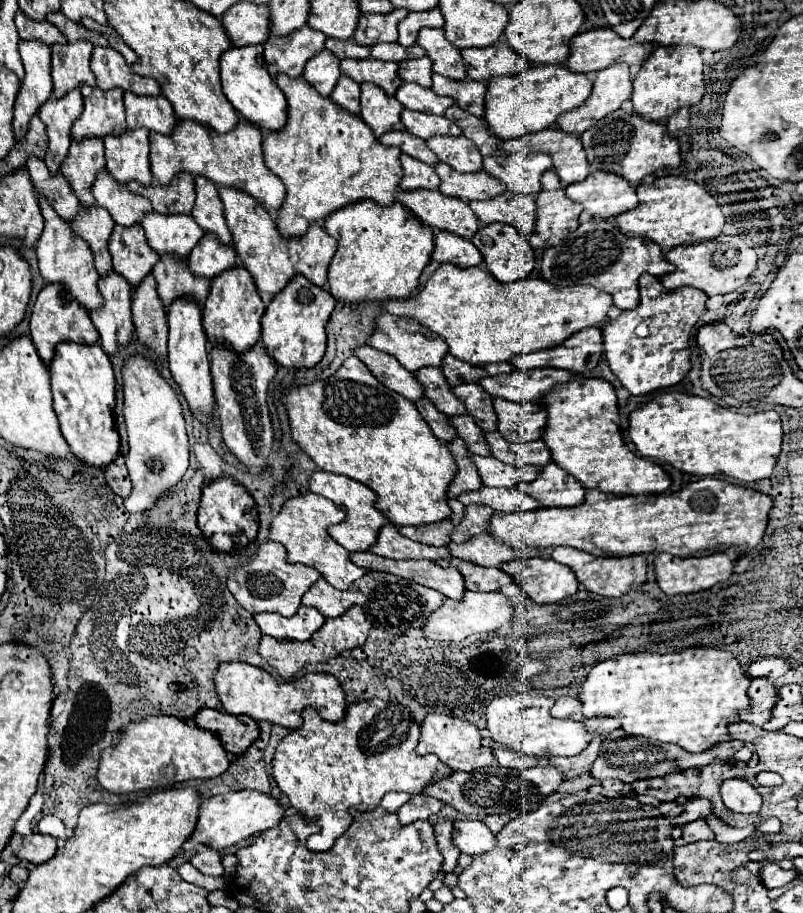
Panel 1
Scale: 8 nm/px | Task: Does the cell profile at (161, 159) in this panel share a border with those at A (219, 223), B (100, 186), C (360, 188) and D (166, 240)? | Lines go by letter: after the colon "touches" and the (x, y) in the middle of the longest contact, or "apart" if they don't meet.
A: touches (208, 178)
B: apart
C: touches (272, 173)
D: apart

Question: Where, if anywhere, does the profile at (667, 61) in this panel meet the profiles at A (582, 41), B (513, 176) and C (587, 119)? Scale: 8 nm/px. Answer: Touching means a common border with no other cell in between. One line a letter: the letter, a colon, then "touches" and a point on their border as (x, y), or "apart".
A: touches (649, 55)
B: apart
C: touches (632, 89)

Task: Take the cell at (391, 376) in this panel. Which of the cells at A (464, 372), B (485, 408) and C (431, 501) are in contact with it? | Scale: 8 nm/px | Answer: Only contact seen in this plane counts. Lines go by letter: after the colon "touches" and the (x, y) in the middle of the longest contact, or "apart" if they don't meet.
A: apart
B: apart
C: touches (379, 381)

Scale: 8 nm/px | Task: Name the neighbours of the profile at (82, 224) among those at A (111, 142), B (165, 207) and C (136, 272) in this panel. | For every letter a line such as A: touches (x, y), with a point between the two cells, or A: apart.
A: apart
B: apart
C: touches (108, 249)

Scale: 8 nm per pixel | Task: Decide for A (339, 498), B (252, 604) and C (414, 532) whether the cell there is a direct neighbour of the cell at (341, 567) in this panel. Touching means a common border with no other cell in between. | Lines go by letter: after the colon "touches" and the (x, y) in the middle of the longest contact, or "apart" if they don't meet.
A: touches (334, 523)
B: touches (294, 563)
C: apart

